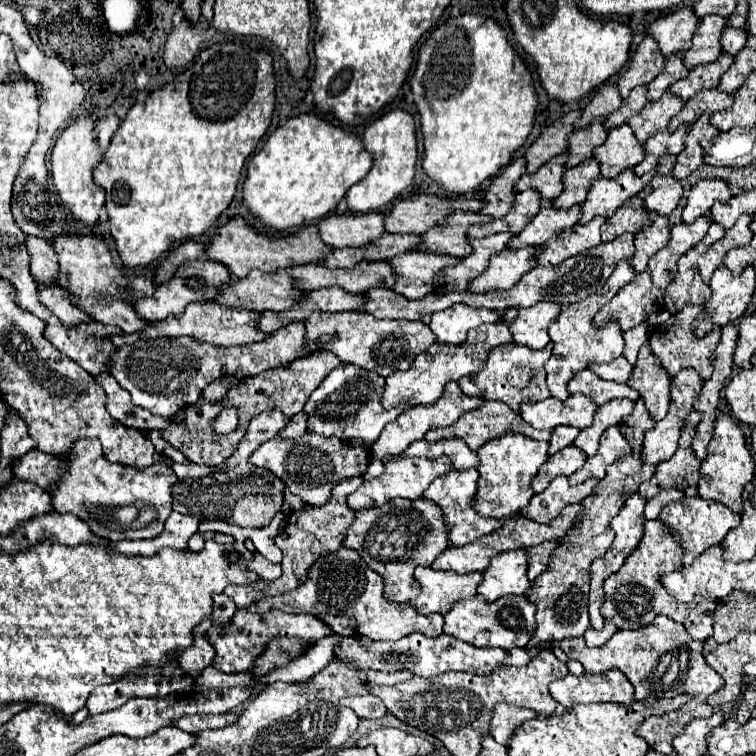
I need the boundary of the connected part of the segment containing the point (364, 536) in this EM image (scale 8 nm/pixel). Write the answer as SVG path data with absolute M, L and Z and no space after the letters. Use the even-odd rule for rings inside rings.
M395 498L377 508L357 510L355 522L347 528L341 546L357 550L367 566L383 578L385 594L391 602L409 602L409 598L419 594L417 582L413 580L415 566L429 566L441 552L447 550L449 542L445 520L435 502L425 498L413 502Z

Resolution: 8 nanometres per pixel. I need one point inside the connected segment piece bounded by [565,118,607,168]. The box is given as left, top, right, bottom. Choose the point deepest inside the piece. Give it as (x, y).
(581, 143)

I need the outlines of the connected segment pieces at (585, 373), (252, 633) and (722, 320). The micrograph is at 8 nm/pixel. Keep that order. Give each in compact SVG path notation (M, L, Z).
M581 370L575 374L575 378L569 382L569 392L581 392L587 398L591 398L595 404L605 404L613 398L629 398L631 402L635 402L639 398L639 394L629 388L627 384L617 384L617 382L607 382L603 378L599 378L597 374L593 374L591 370Z
M237 610L235 618L227 626L213 626L207 630L207 640L211 646L215 646L215 658L211 662L213 668L231 674L231 672L245 672L255 666L255 660L263 652L265 640L275 636L299 636L303 640L303 648L309 650L317 644L319 638L333 636L333 630L323 624L319 618L311 614L287 614L281 610L269 610L265 614L251 614L249 610Z
M721 266L711 276L709 286L713 294L693 326L697 336L705 336L713 326L723 328L743 316L755 290L755 270L753 266L747 266L739 276L733 276L725 266Z

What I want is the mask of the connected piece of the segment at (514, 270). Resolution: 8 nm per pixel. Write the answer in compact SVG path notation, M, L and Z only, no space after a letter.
M517 248L517 250L503 250L491 256L487 270L479 278L469 282L471 292L491 292L491 290L509 290L513 288L519 278L535 268L535 250L533 248Z

